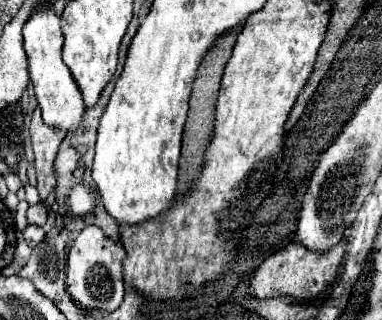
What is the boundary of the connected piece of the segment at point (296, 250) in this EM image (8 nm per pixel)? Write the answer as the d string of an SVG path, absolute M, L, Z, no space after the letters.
M346 237L326 251L312 251L298 241L292 241L286 247L282 247L280 251L276 251L264 259L264 263L256 269L256 273L250 281L250 293L260 299L274 297L274 295L290 295L294 299L306 299L306 301L316 299L330 283L336 281L338 267L342 263L346 247L348 247Z

